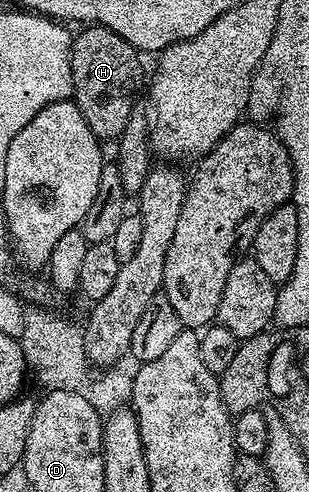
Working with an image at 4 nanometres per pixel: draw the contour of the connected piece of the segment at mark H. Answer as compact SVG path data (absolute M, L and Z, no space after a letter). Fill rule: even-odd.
M86 25L73 36L71 51L72 102L78 106L88 129L100 141L117 140L128 125L128 117L136 110L134 98L142 79L140 53L124 37L106 27Z

